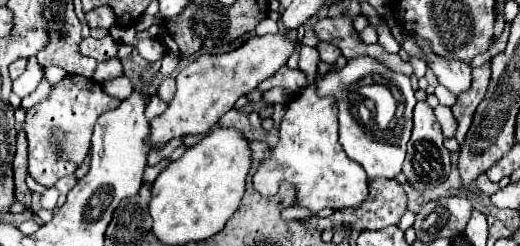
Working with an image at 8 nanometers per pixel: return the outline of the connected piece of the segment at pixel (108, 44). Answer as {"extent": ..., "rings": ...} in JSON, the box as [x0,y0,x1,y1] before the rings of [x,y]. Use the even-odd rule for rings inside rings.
{"extent":[80,34,118,62],"rings":[[[108,34],[104,36],[102,40],[94,40],[94,38],[84,38],[82,44],[80,44],[80,52],[84,56],[90,56],[98,62],[102,60],[108,60],[108,58],[114,58],[116,52],[118,52],[118,42]]]}

